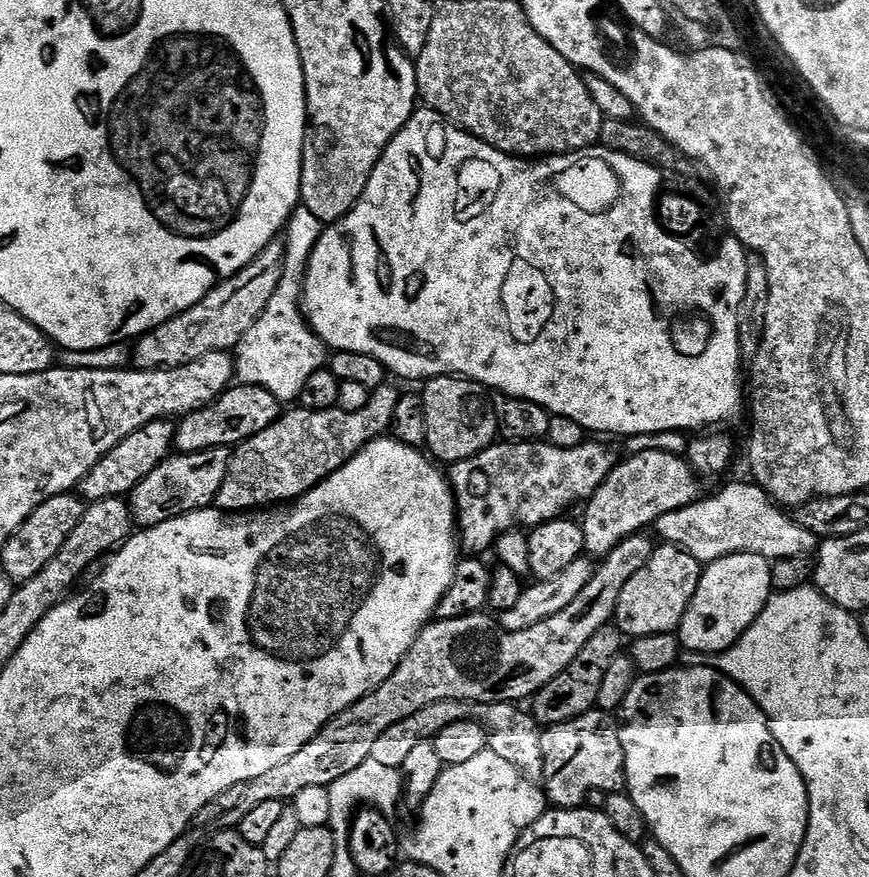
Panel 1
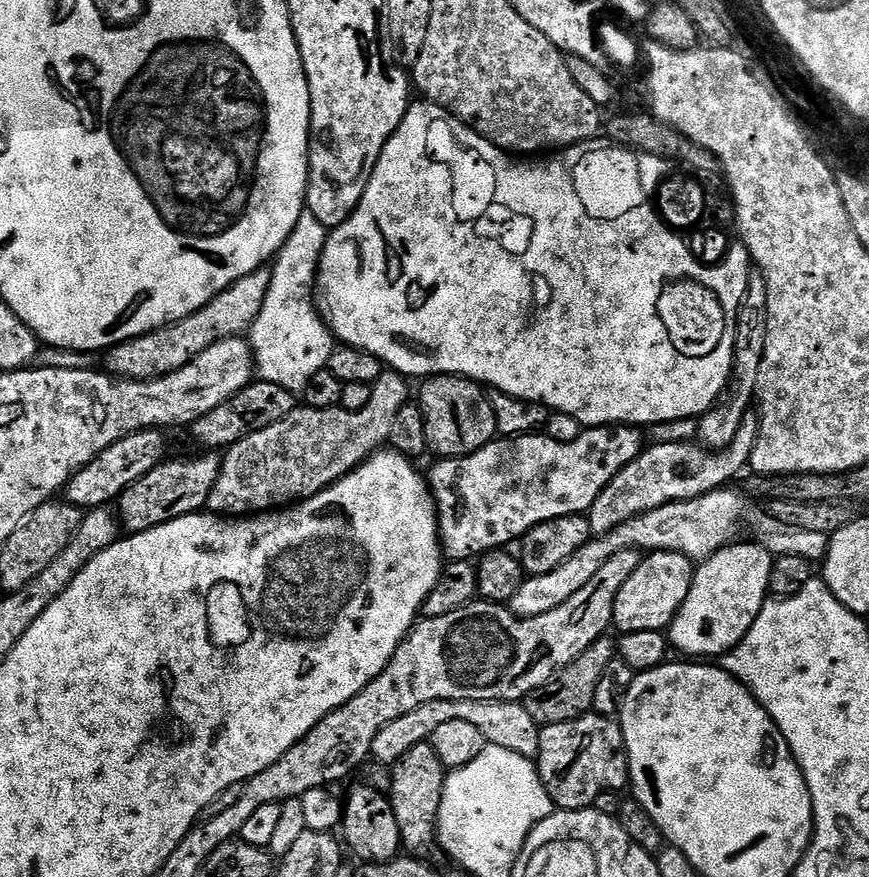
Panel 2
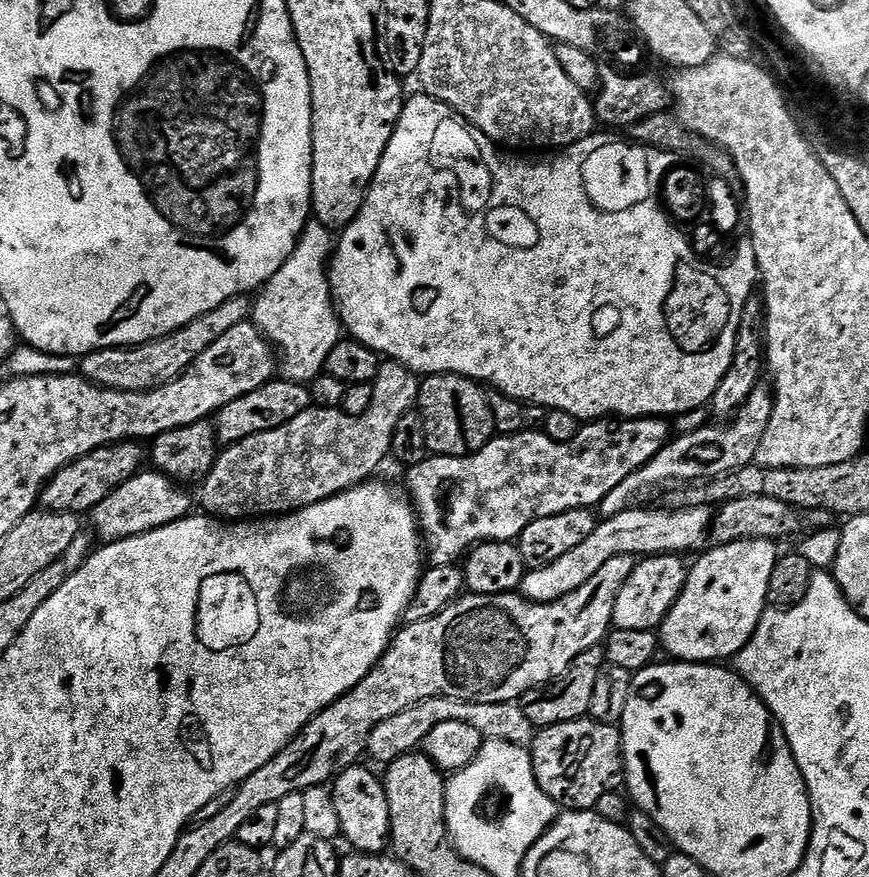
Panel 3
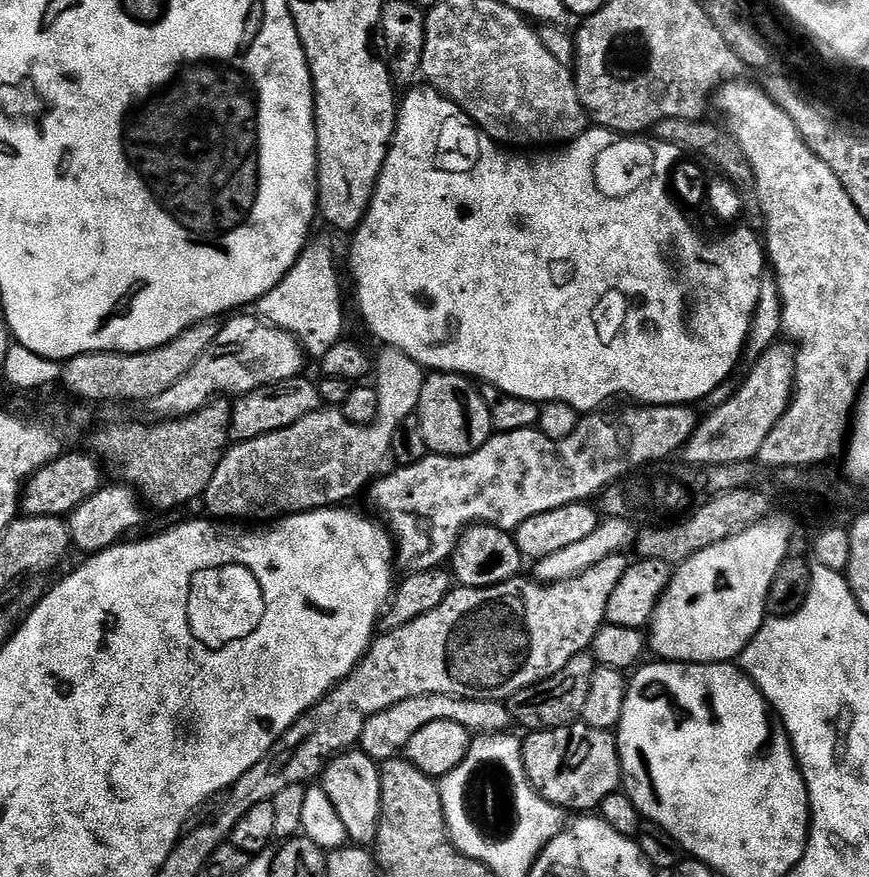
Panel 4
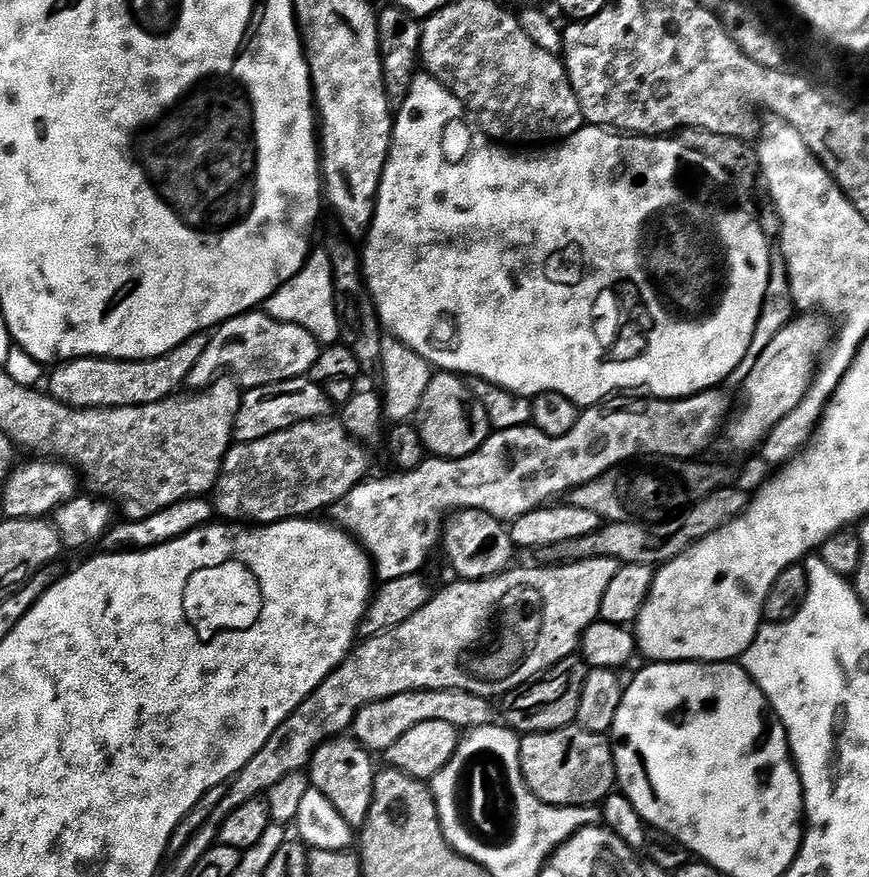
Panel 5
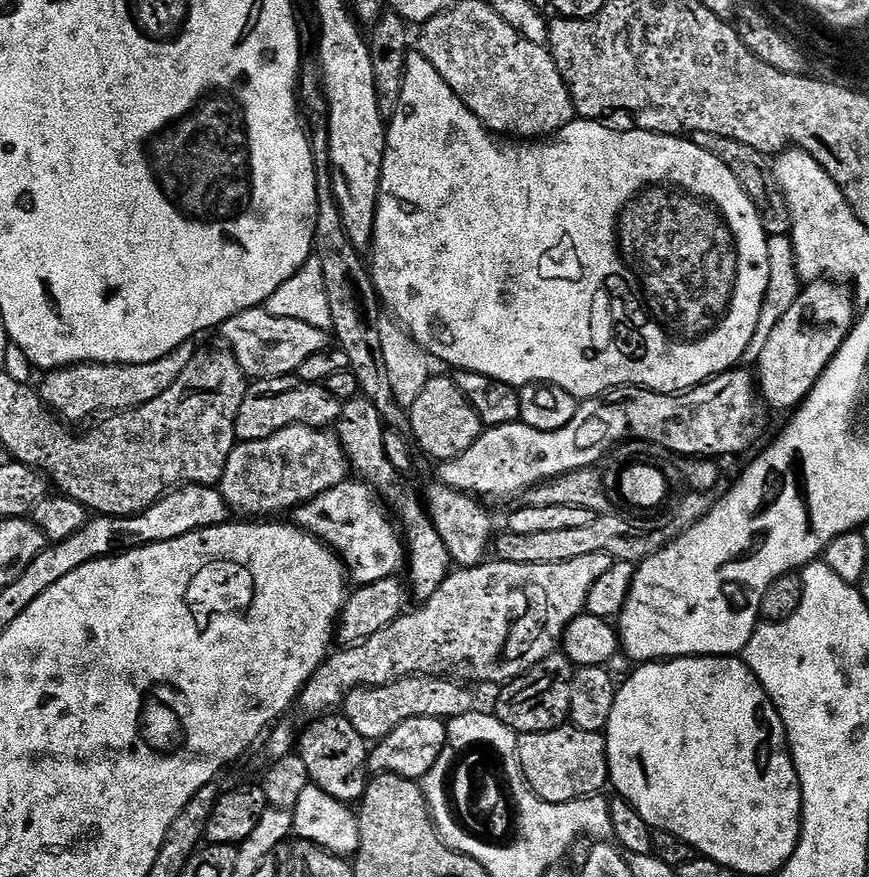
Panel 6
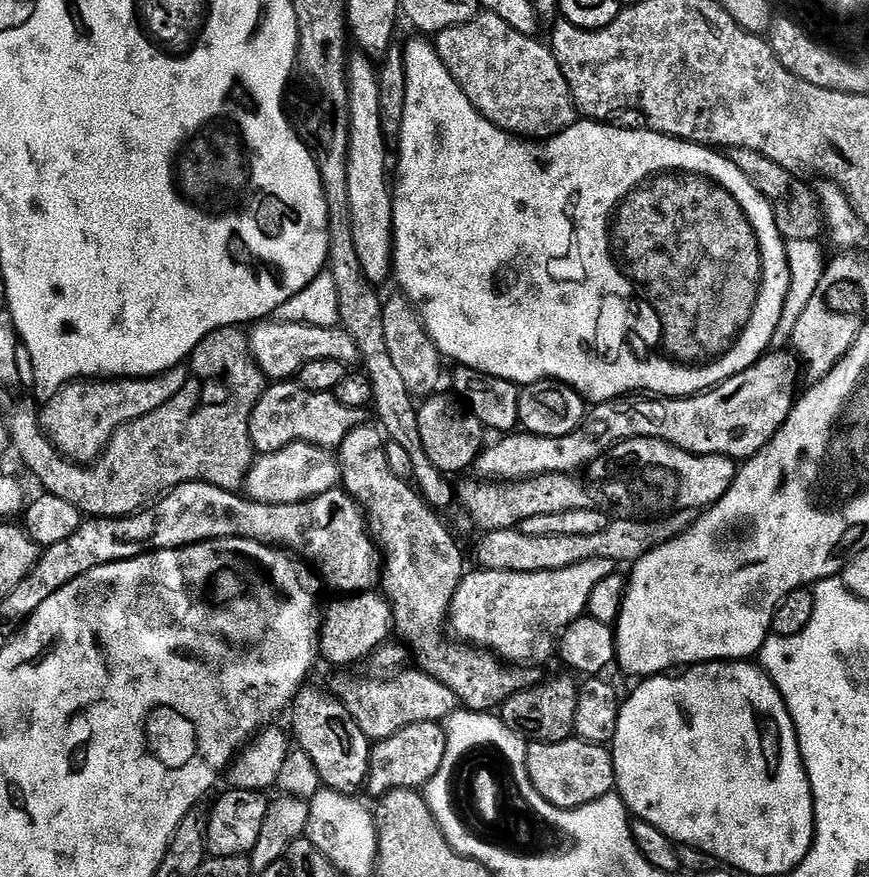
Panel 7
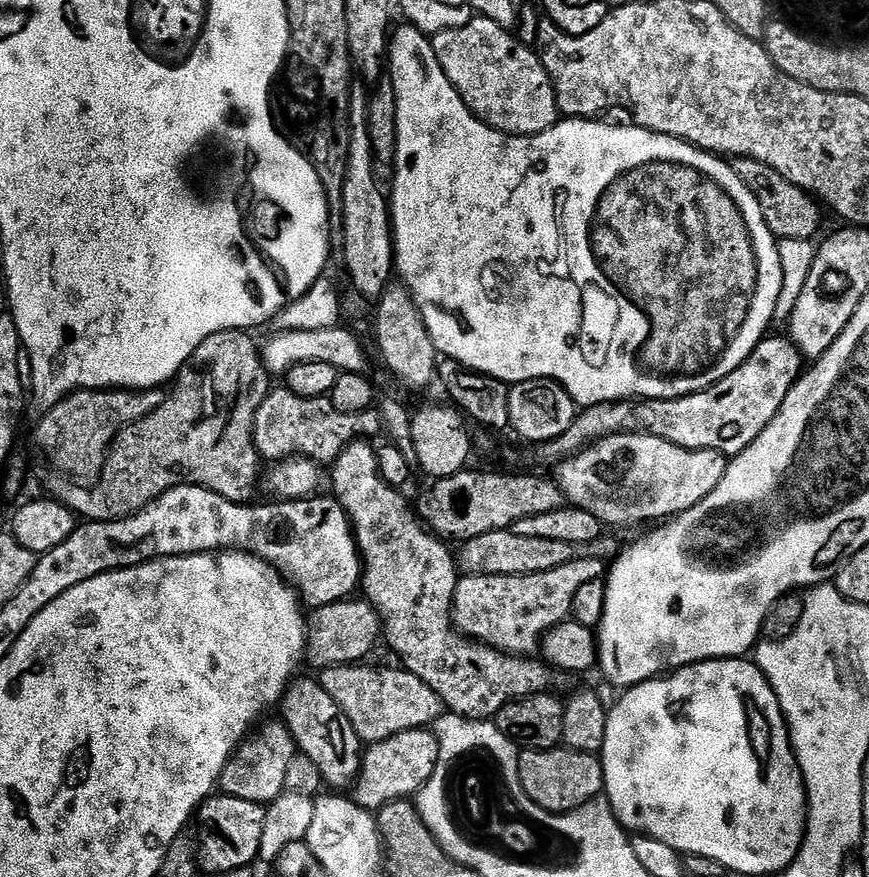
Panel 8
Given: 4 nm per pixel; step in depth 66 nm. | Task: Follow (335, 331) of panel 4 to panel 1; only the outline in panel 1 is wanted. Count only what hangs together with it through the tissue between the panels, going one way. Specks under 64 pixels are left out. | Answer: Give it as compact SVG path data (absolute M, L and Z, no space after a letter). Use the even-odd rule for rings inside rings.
M302 206L293 210L282 238L284 245L282 282L278 282L278 290L274 290L270 302L266 302L266 310L262 310L258 322L254 322L250 330L246 330L242 342L234 350L235 379L242 384L262 386L282 402L299 401L302 386L306 386L310 374L314 374L326 364L326 346L308 325L302 307L304 275L314 246L324 230L325 225L321 224L318 218L314 218L312 211Z

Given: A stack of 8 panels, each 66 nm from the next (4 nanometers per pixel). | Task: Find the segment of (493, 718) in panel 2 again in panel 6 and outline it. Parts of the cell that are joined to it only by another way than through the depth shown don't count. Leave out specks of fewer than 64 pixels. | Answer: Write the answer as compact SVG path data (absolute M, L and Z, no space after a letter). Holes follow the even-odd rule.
M415 676L397 680L382 688L360 688L351 692L342 706L346 719L354 726L354 730L358 730L358 734L362 734L364 740L379 742L412 718L438 718L447 722L477 711L478 704L468 688L471 687L452 678Z

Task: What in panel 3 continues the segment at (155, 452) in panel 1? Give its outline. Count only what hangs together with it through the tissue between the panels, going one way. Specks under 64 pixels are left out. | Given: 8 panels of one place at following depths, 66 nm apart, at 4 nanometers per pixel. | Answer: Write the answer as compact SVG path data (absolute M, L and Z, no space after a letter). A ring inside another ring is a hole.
M126 440L119 444L109 444L107 448L99 448L74 462L70 462L58 474L54 474L45 482L40 491L39 507L46 512L74 512L88 514L110 490L118 490L122 482L126 482L132 476L145 467L146 448L143 443L135 440Z

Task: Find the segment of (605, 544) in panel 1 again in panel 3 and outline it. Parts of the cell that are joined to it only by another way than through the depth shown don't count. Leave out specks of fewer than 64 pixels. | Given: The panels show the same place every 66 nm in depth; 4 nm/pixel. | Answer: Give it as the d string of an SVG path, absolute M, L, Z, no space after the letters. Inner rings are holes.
M761 382L746 398L746 402L736 411L736 415L727 422L711 422L705 428L696 428L685 436L669 439L650 462L639 468L630 478L618 482L606 498L598 505L601 517L607 518L614 514L622 514L622 510L633 507L643 492L651 488L663 489L677 482L689 480L709 480L715 476L726 476L742 466L753 463L758 454L758 445L762 443L762 434L766 434L766 425L770 422L770 414L774 408L772 390L767 383Z

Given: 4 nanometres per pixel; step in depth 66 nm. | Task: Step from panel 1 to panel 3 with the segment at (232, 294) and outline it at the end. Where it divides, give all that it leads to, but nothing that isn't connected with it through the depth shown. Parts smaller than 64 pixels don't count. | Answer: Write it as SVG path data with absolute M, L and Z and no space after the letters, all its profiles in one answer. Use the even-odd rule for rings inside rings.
M235 296L210 310L210 314L202 314L202 318L182 326L169 336L145 344L134 344L131 348L103 348L87 352L79 361L79 375L99 388L113 388L119 392L149 392L161 388L179 378L196 361L198 354L210 350L210 346L214 346L226 330L234 330L234 326L245 323L249 316L249 297Z

